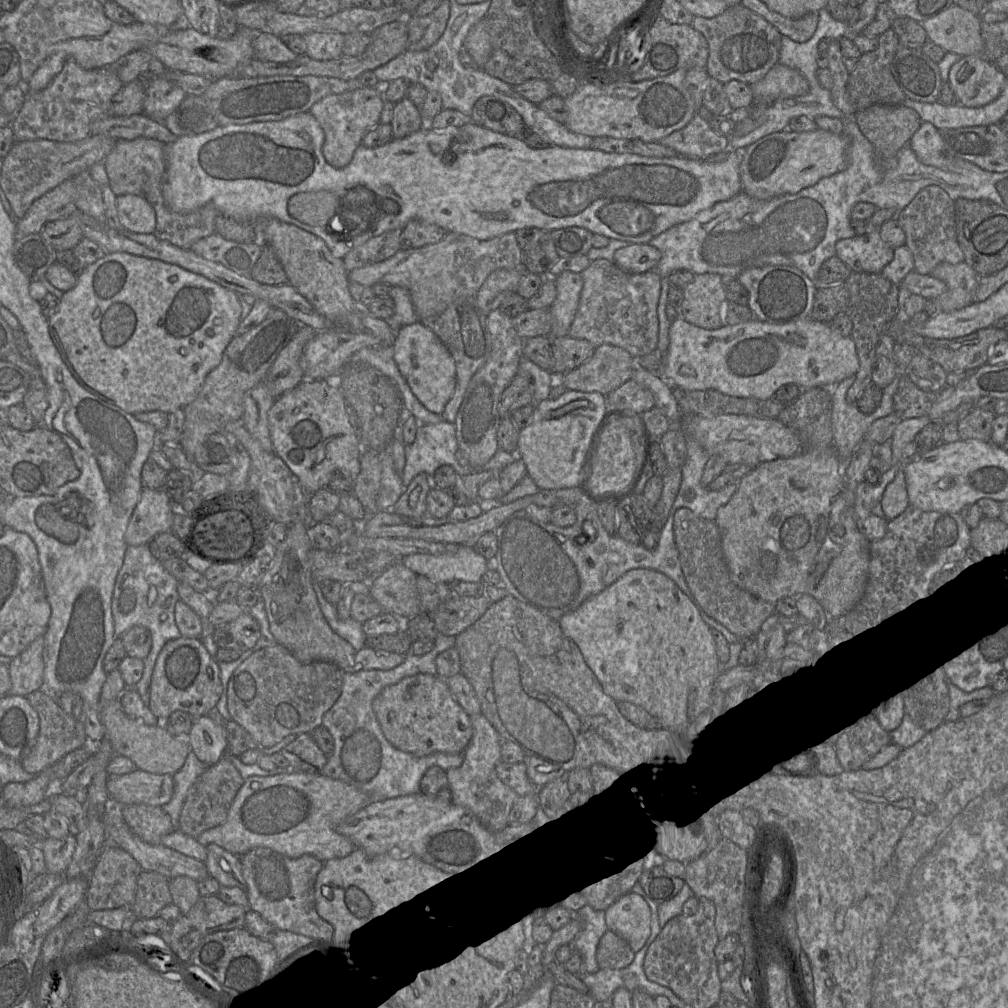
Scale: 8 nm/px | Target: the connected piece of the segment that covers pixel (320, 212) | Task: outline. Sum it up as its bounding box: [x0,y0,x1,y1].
[162,111,742,259]

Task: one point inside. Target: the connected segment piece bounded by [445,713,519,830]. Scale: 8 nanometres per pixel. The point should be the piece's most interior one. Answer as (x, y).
(475, 786)

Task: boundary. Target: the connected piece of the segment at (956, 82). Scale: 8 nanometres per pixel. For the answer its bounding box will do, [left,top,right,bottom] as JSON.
[948,56,1006,108]

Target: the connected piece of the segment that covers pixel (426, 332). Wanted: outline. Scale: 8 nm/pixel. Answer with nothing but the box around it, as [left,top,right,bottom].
[392,321,456,415]

